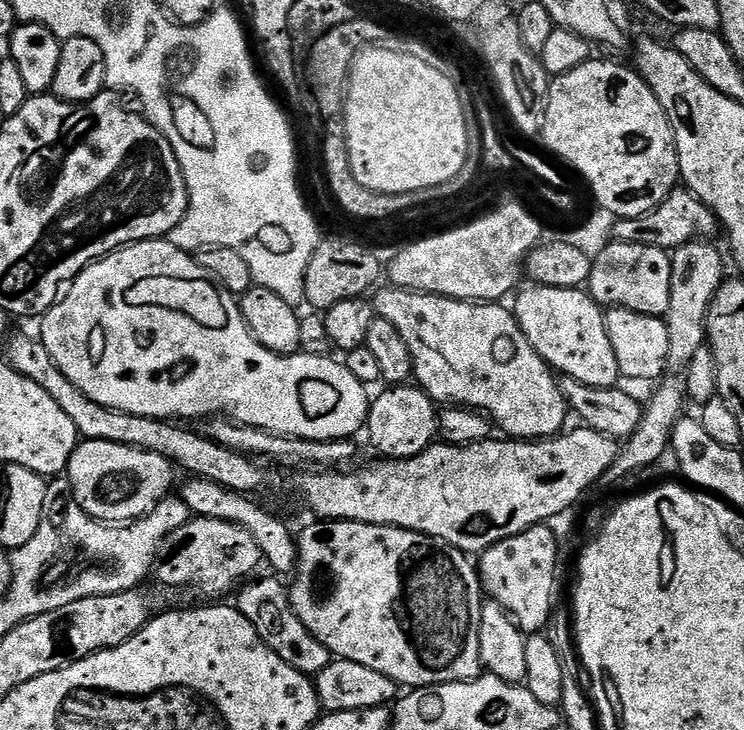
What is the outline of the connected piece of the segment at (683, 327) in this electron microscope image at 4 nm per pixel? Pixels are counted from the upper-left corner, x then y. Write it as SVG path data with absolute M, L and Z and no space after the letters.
M691 240L671 253L672 269L670 270L670 306L666 323L670 334L669 369L687 369L698 349L705 347L706 318L710 302L720 285L726 279L724 260L718 249L708 240Z

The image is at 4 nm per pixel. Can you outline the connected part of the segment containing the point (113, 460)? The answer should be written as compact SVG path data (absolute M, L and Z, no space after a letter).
M81 439L68 463L66 479L72 489L72 496L80 503L87 516L91 516L93 520L111 522L113 525L123 525L154 510L161 500L173 491L171 488L176 475L178 472L172 461L164 458L162 454L138 450L134 446L122 446L118 442Z

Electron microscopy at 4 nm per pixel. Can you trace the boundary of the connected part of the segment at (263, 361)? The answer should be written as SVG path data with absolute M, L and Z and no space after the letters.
M157 238L154 240L140 240L136 244L129 244L127 248L119 248L111 252L94 264L83 268L76 275L76 279L67 285L66 291L57 299L56 303L44 313L39 321L39 339L43 340L46 350L50 350L50 358L94 402L102 402L102 406L110 406L114 410L122 410L139 416L149 416L155 420L169 422L192 422L199 416L203 418L227 418L238 424L254 426L267 432L273 432L279 436L297 436L303 440L346 440L355 437L355 432L365 427L368 418L368 405L370 396L367 396L366 386L350 374L350 370L339 359L332 360L327 356L279 356L266 346L262 346L250 334L246 322L240 313L237 297L227 292L210 273L198 266L195 255L183 252L178 246L174 246L171 239Z

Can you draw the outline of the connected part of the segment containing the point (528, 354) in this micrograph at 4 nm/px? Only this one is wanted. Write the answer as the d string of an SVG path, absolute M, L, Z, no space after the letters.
M381 287L375 293L377 317L390 322L390 326L402 334L410 349L415 383L437 405L459 404L474 408L485 413L499 431L500 428L504 431L501 433L505 437L521 442L551 438L565 427L564 419L570 416L570 409L560 393L557 373L549 368L548 363L534 350L534 346L530 346L515 315L509 309L507 312L503 303L452 300L448 296L431 296L429 292L409 292L406 288L387 287Z

